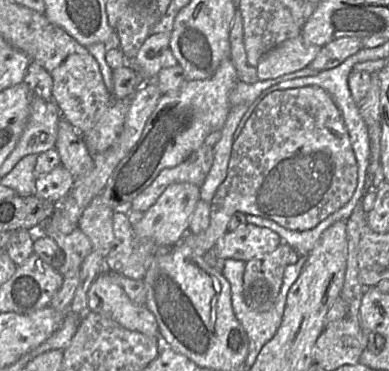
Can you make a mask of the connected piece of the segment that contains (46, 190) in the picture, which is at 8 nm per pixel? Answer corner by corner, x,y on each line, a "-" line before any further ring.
62,165
45,175
38,176
35,182
35,195
53,202
63,200
71,191
75,178

